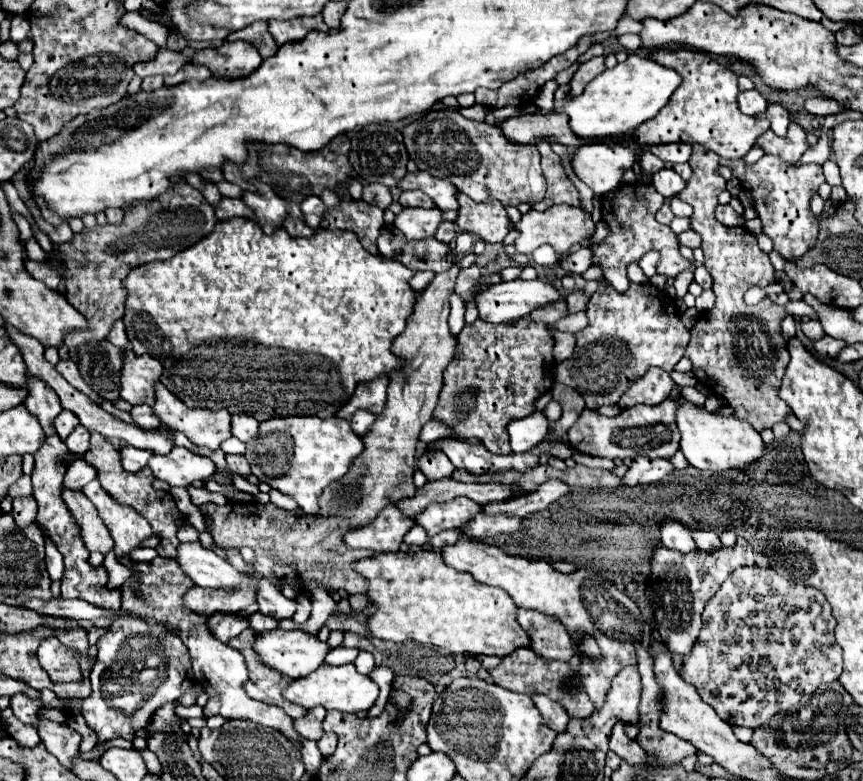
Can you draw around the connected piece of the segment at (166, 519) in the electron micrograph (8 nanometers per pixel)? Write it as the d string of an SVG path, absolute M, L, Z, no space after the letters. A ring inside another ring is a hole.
M92 434L92 446L90 450L84 454L84 460L88 464L92 464L98 472L98 480L102 484L102 488L118 502L118 504L126 504L126 506L132 506L134 510L138 510L138 514L142 514L156 536L160 536L160 544L156 546L158 550L158 556L164 556L164 558L174 558L176 556L176 546L180 544L176 534L180 530L180 526L184 524L184 516L180 514L180 510L176 508L176 502L174 498L168 494L168 492L160 492L160 490L154 490L150 484L154 482L150 470L140 470L136 474L130 474L126 470L122 470L122 464L118 462L118 450L108 442L104 440L100 434ZM176 520L178 520L178 526L176 526Z

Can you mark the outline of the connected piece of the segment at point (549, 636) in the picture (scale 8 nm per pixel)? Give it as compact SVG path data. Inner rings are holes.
M518 610L518 622L532 632L532 650L544 658L572 660L570 634L558 618L546 614L528 614L528 610Z

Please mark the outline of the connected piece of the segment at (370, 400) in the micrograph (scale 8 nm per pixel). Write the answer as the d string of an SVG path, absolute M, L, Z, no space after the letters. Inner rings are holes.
M376 378L374 382L362 382L362 386L358 386L358 390L354 392L354 398L350 398L350 402L338 412L338 416L344 420L352 420L356 410L380 414L386 404L386 386L388 386L388 378Z

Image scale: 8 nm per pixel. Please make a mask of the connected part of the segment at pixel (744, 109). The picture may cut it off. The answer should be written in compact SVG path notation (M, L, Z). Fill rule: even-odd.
M748 90L748 92L738 94L738 108L742 114L754 116L758 112L764 112L766 106L768 106L768 102L760 96L758 90Z

